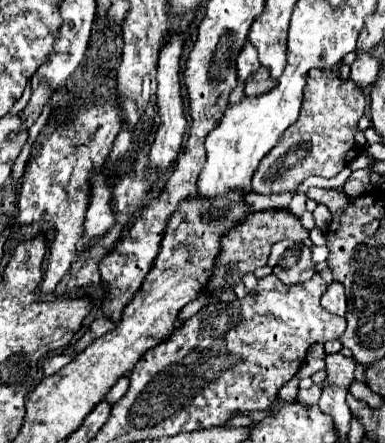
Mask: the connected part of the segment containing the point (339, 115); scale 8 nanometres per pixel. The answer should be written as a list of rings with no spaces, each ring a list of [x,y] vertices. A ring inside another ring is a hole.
[[[330,69],[310,71],[306,77],[300,117],[294,123],[294,127],[290,127],[290,129],[286,129],[286,133],[282,133],[282,139],[266,155],[266,159],[262,159],[262,163],[258,165],[258,171],[252,177],[252,191],[264,193],[264,195],[282,193],[282,191],[294,191],[310,175],[336,177],[362,151],[362,147],[356,143],[354,135],[358,133],[358,119],[364,115],[364,109],[366,109],[366,97],[352,79],[344,81]]]

